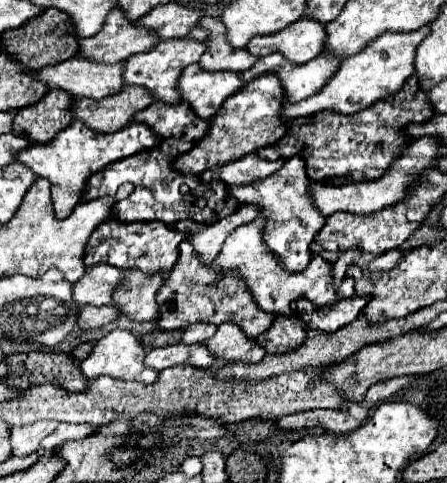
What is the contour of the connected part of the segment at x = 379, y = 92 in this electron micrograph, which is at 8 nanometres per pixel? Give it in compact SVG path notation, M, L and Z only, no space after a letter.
M428 24L418 28L416 32L386 32L374 42L370 42L364 50L360 50L354 56L348 56L342 60L340 70L326 82L326 86L316 92L314 96L284 104L284 118L300 118L308 114L316 114L320 110L336 110L342 114L356 114L358 110L364 110L372 106L376 100L382 100L394 92L398 92L404 82L414 74L414 58L416 48L420 46L420 40L428 36Z

